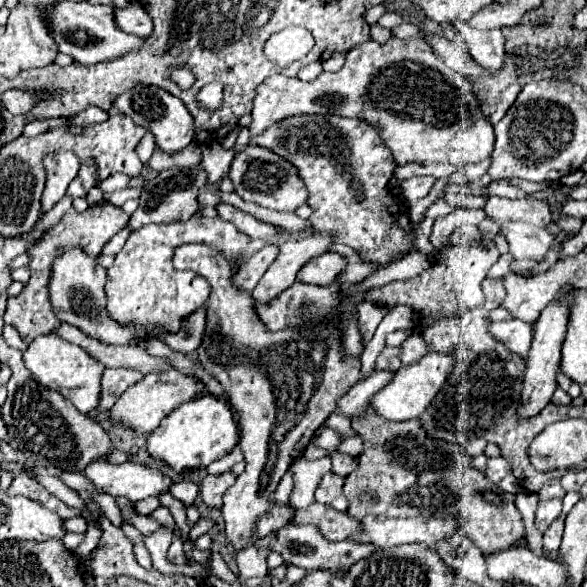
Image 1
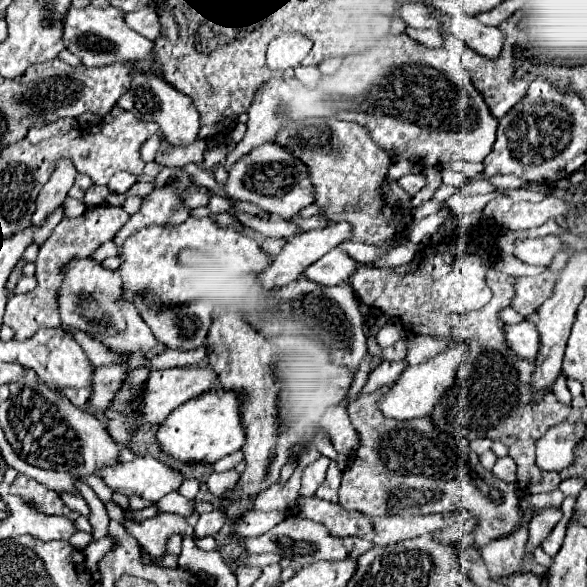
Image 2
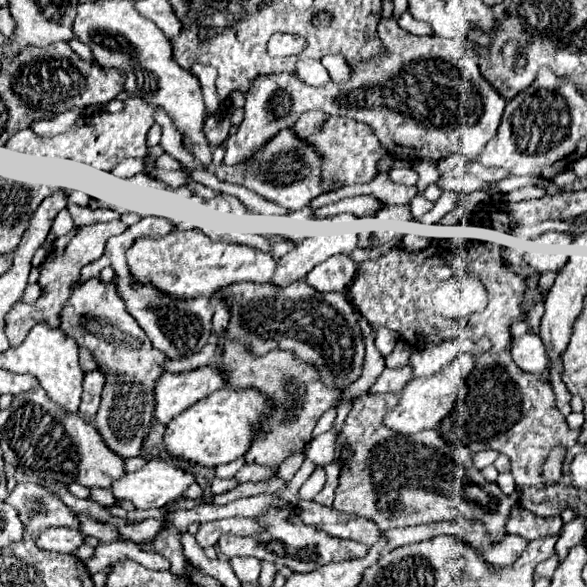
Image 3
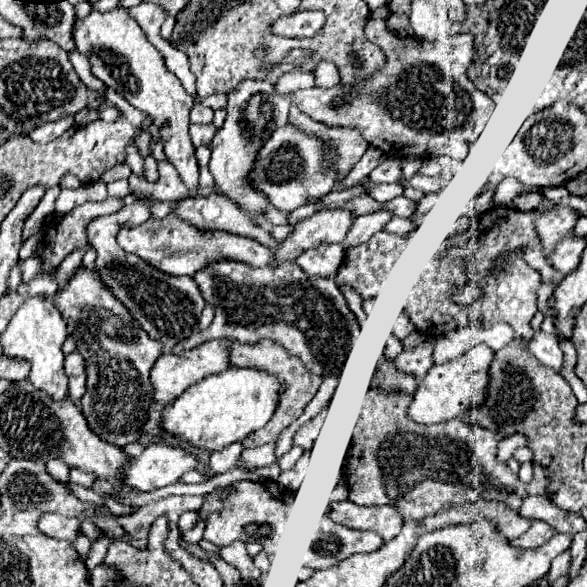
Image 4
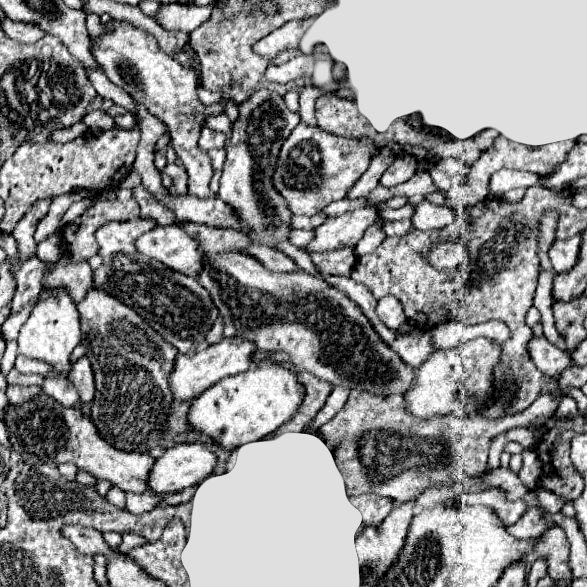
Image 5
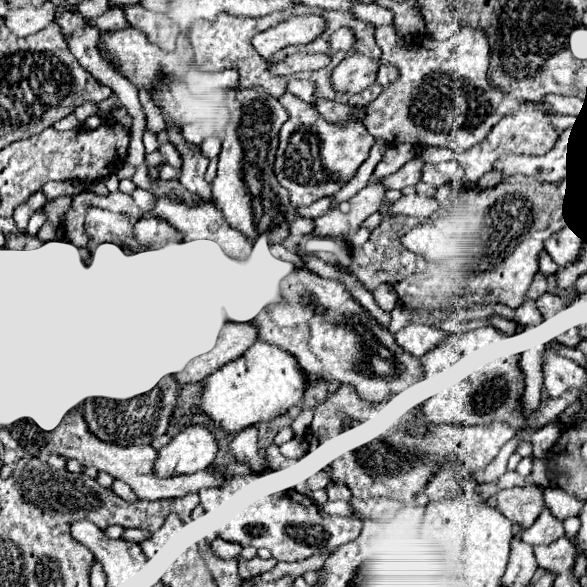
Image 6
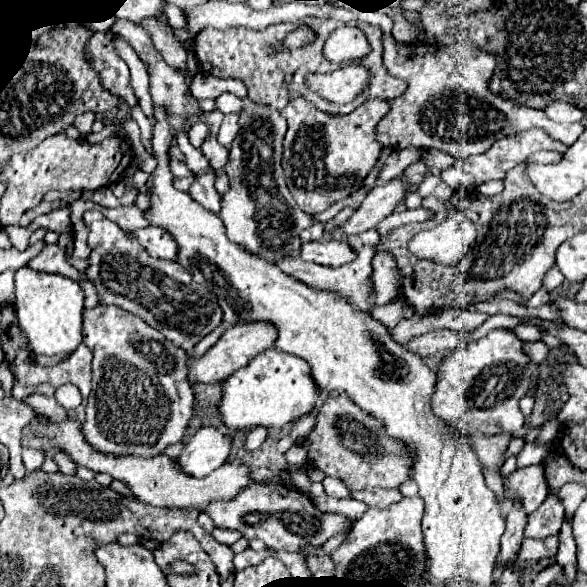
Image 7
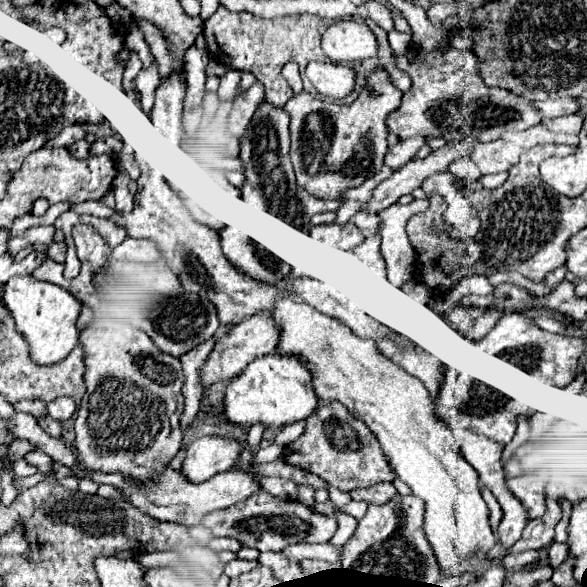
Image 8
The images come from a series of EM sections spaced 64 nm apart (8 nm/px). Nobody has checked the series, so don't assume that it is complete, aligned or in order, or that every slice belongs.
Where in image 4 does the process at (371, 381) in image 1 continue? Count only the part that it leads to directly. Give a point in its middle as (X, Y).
(418, 361)

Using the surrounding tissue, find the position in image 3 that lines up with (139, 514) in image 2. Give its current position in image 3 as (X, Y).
(137, 523)

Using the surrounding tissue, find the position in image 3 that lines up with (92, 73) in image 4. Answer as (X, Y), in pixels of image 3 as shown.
(104, 65)

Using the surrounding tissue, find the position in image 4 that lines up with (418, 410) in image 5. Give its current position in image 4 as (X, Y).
(430, 416)

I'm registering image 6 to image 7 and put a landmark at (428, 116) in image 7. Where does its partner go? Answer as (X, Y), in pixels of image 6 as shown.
(423, 109)

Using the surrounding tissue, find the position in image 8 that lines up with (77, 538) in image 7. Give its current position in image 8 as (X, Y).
(69, 550)

